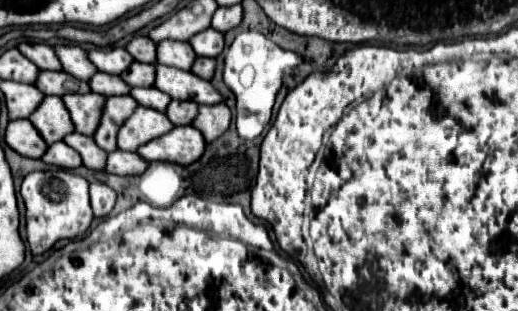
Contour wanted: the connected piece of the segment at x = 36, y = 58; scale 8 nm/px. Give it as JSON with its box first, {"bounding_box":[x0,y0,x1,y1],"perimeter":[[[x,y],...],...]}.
{"bounding_box":[19,44,61,70],"perimeter":[[[19,44],[21,54],[25,54],[33,64],[37,64],[41,70],[61,70],[61,62],[57,60],[57,54],[47,44]]]}

